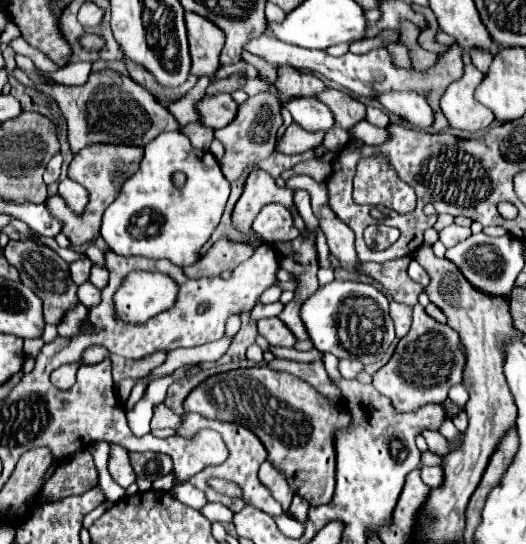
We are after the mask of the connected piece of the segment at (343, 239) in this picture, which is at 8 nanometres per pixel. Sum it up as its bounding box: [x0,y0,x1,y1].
[286,176,358,272]

